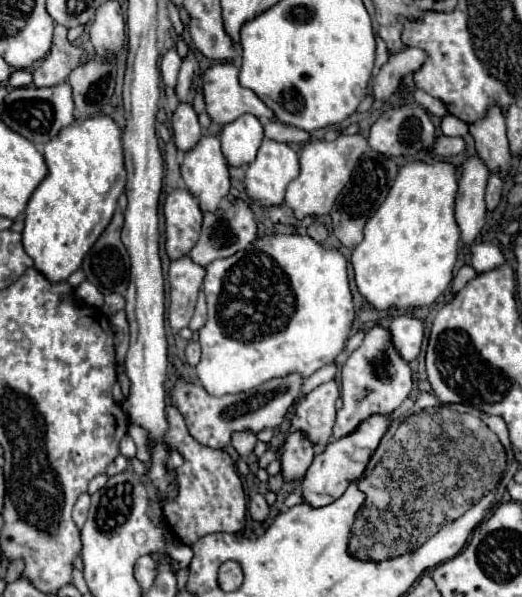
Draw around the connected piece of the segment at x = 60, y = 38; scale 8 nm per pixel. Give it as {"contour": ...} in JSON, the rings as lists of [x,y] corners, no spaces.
{"contour":[[[55,25],[55,33],[53,33],[53,47],[49,51],[49,55],[41,61],[41,65],[33,71],[33,83],[37,87],[53,87],[59,83],[65,83],[69,73],[79,67],[79,63],[87,63],[87,59],[91,59],[93,53],[71,45],[67,41],[67,29],[61,25]]]}

